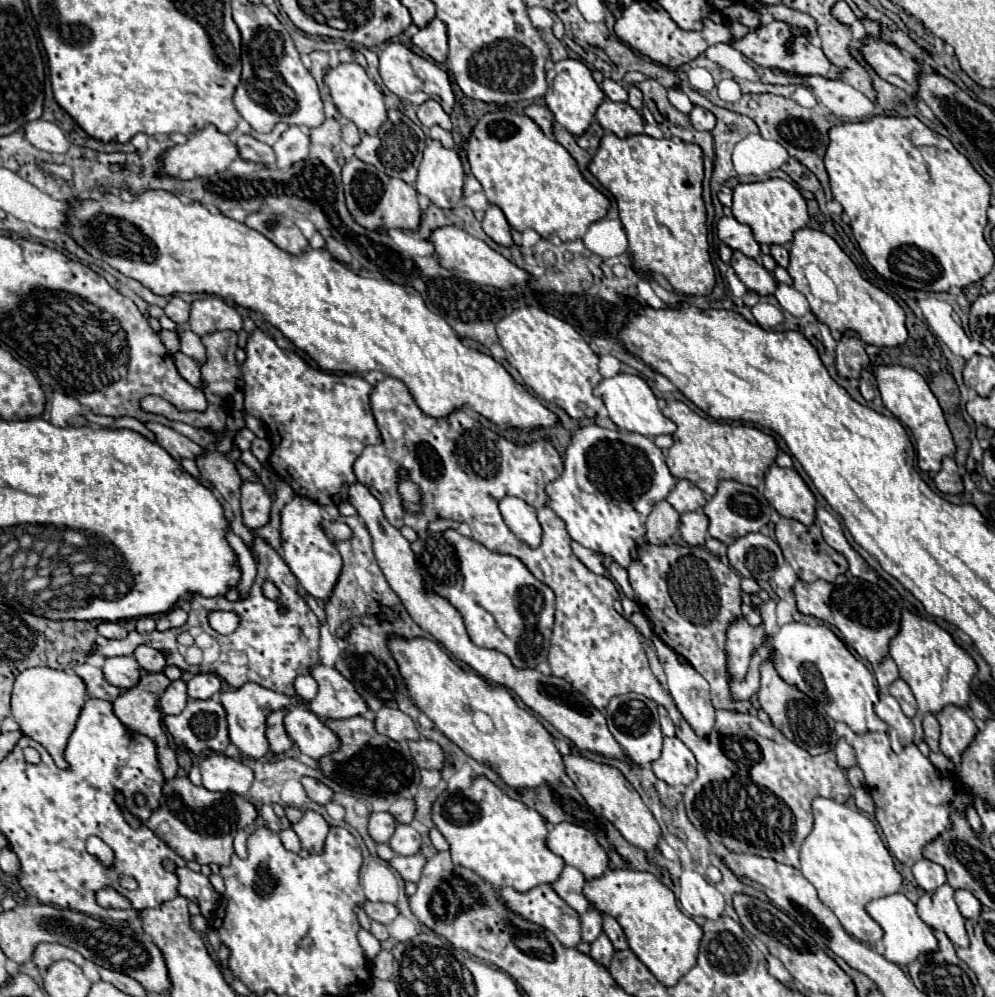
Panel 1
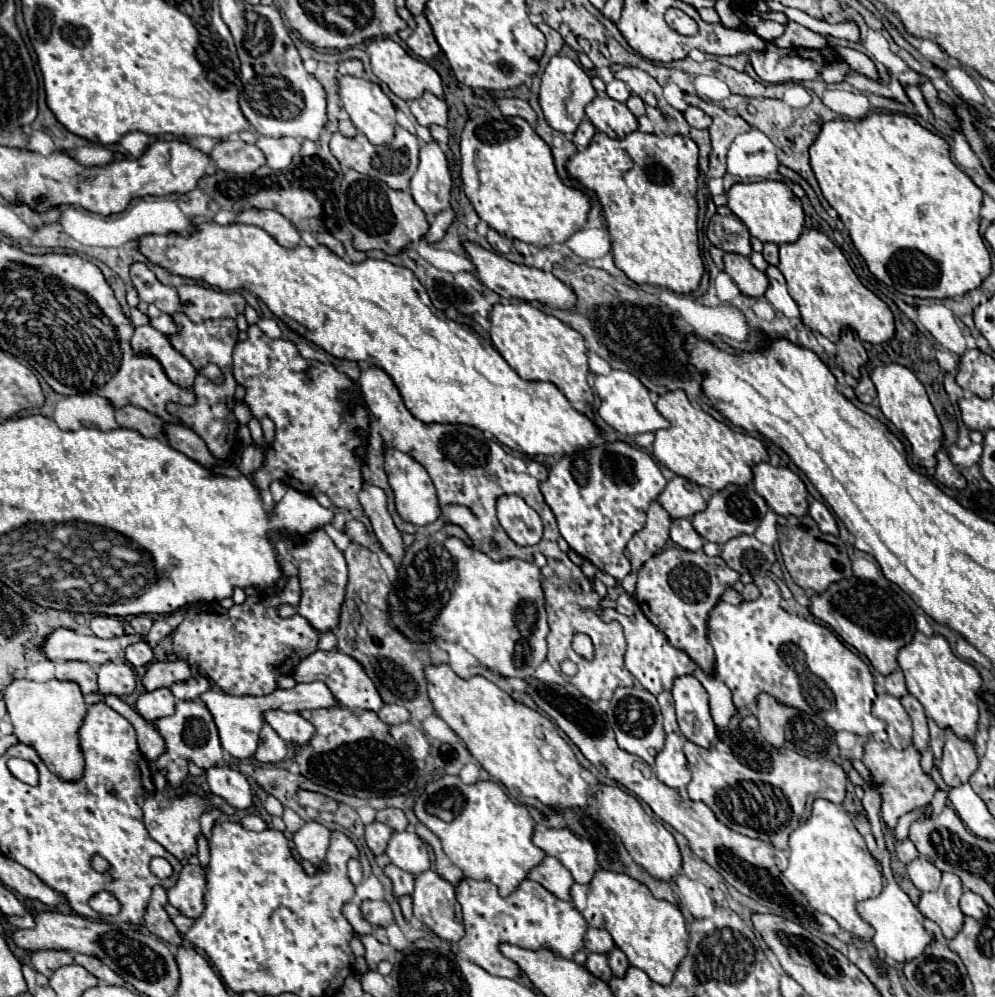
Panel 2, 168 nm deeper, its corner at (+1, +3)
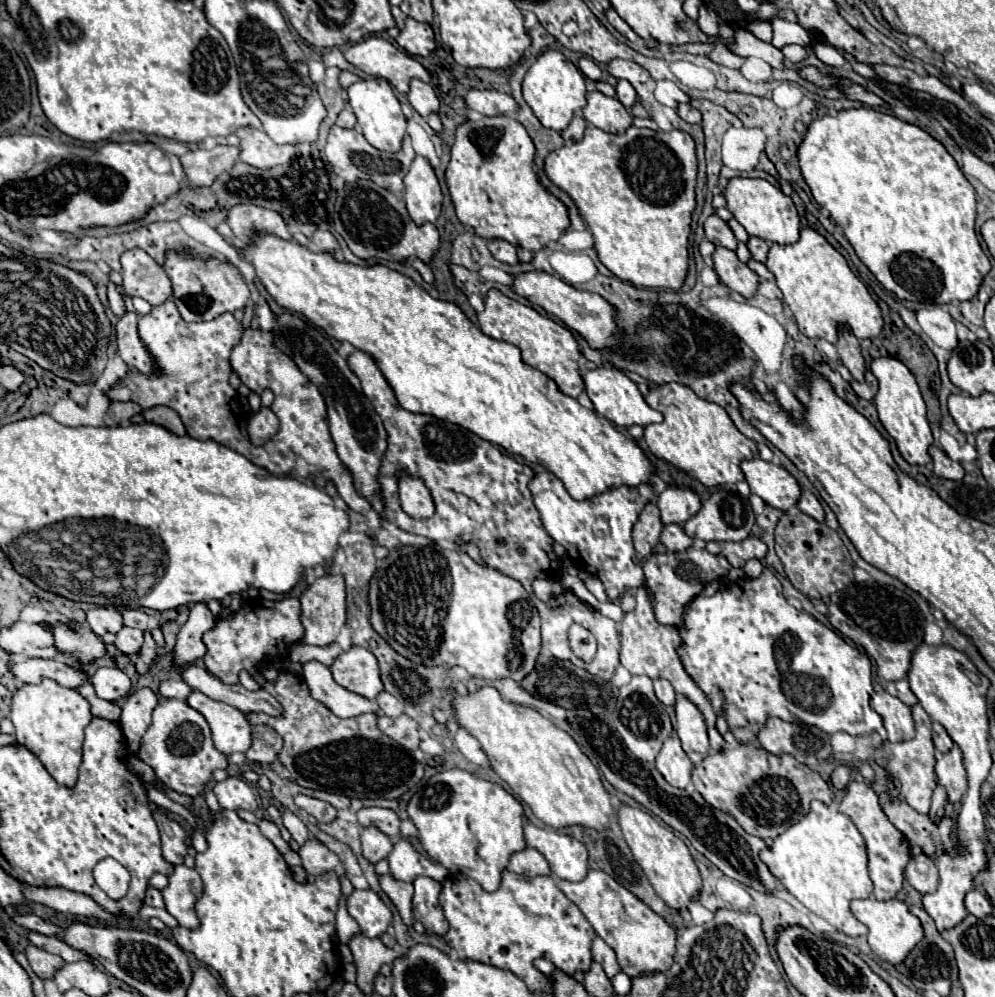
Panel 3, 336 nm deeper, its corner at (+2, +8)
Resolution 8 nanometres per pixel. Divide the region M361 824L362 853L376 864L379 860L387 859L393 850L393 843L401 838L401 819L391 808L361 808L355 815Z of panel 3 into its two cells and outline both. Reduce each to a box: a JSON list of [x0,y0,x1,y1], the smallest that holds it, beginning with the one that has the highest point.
[[355,808,401,842],[360,826,393,864]]

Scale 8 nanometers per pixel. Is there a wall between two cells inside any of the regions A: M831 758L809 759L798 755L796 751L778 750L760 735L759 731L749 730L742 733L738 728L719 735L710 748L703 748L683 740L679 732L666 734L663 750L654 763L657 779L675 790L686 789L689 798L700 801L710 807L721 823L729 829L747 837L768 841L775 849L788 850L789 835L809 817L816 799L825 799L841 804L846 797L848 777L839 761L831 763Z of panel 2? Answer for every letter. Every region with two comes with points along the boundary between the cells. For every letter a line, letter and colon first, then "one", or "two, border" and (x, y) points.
A: two, border (683, 740), (682, 752), (687, 761), (687, 768), (691, 773), (691, 778), (686, 788)

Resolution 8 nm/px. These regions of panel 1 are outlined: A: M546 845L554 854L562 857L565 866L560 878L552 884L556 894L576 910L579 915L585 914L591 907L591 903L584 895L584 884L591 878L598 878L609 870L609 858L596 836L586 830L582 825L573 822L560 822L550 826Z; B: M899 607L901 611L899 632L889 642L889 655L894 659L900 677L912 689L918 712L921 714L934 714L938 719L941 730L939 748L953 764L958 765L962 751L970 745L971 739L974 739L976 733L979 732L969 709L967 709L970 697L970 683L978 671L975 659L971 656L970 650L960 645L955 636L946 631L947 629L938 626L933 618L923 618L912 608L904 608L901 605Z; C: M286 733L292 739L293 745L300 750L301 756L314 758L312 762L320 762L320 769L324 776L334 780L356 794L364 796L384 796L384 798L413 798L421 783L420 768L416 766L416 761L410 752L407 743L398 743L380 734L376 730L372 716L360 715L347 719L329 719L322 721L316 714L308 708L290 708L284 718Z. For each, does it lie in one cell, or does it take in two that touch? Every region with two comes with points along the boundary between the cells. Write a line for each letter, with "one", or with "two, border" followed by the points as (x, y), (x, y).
A: two, border (565, 865), (569, 864), (576, 868), (586, 881)
B: two, border (966, 707), (950, 703), (944, 705), (934, 714)
C: two, border (324, 721), (339, 739), (340, 745), (335, 751), (328, 753), (319, 761)

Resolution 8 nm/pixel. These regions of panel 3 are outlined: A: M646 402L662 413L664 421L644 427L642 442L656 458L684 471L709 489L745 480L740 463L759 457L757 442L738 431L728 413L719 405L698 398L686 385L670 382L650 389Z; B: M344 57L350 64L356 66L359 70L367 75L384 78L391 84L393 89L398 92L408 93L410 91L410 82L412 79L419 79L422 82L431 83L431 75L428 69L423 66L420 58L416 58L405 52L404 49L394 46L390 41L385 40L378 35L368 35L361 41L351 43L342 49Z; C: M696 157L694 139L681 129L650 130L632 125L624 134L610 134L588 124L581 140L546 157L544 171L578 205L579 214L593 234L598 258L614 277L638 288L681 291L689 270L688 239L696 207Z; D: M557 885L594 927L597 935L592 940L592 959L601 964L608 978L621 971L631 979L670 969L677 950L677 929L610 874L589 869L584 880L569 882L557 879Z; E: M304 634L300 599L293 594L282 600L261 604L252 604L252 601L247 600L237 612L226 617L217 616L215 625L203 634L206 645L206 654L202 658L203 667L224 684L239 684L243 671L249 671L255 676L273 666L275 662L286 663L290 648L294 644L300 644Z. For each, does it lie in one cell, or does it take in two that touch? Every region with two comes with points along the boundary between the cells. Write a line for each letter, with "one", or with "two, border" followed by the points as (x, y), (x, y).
A: one
B: one
C: one
D: two, border (596, 935), (613, 951), (621, 970)
E: one

